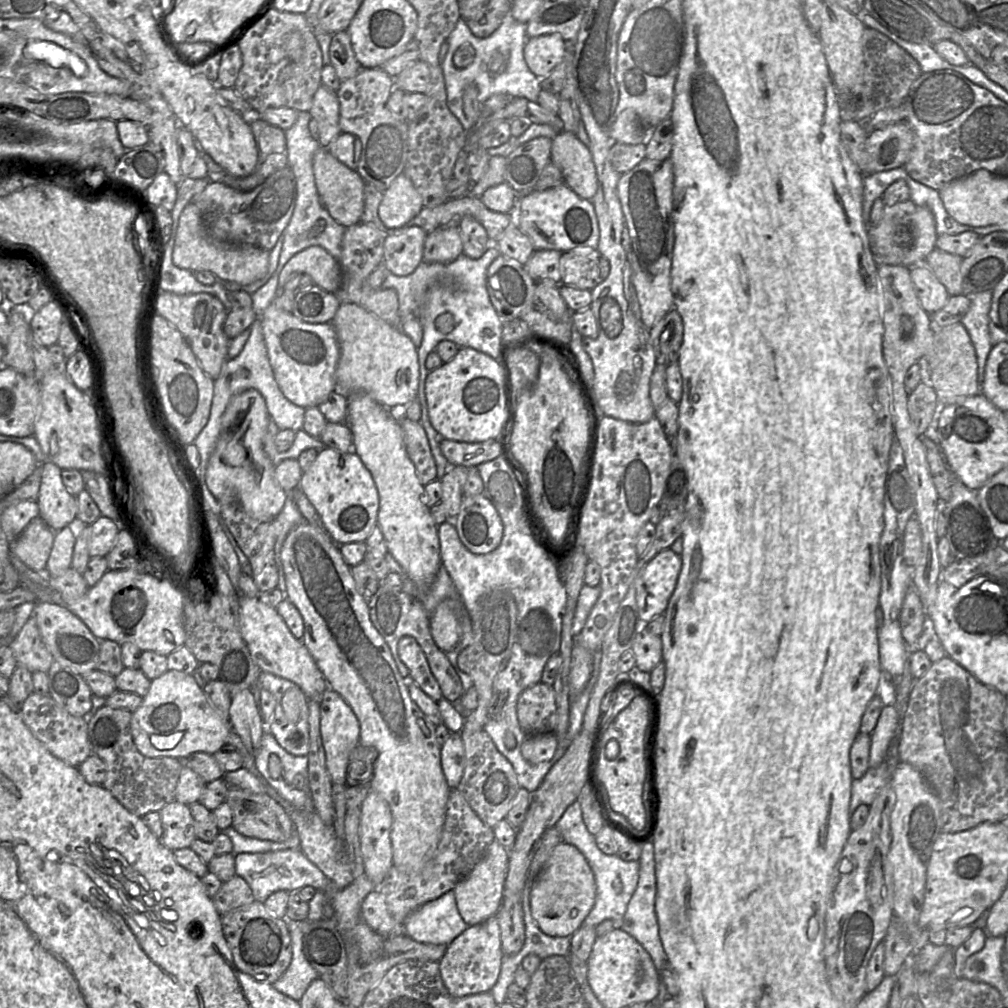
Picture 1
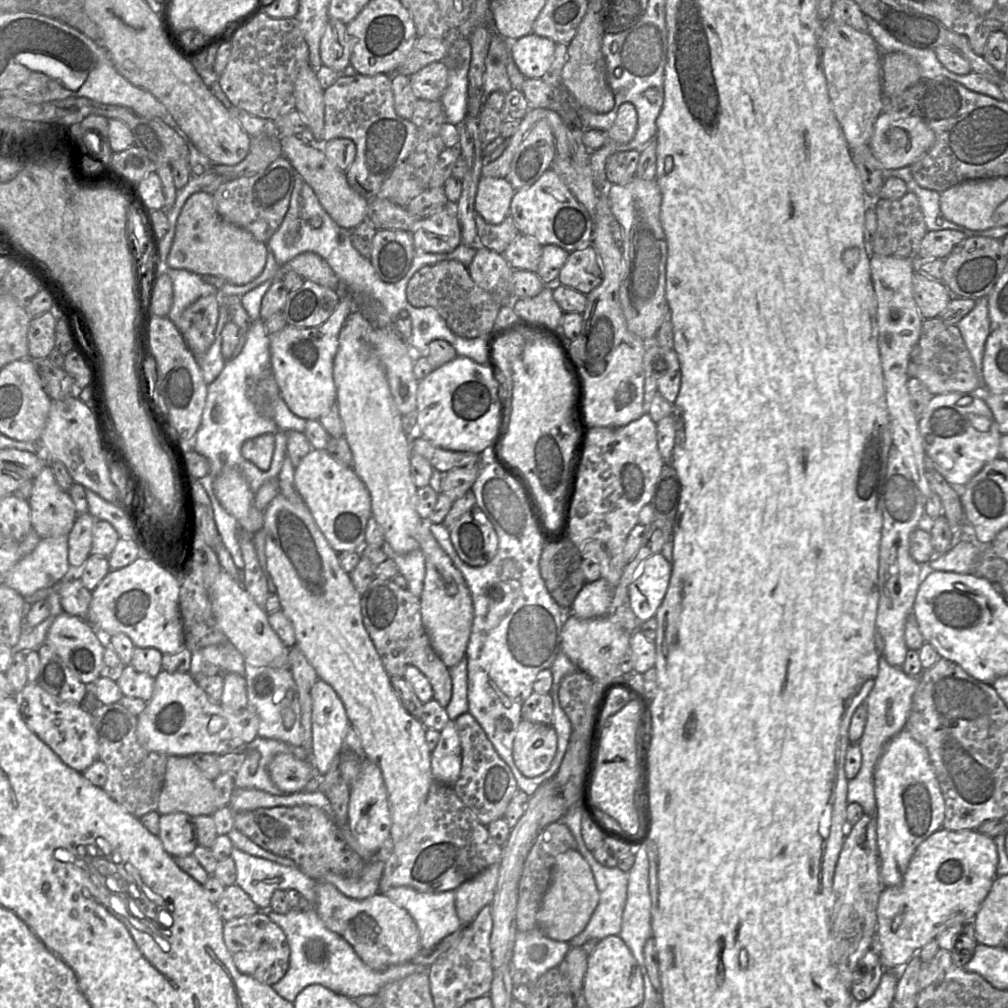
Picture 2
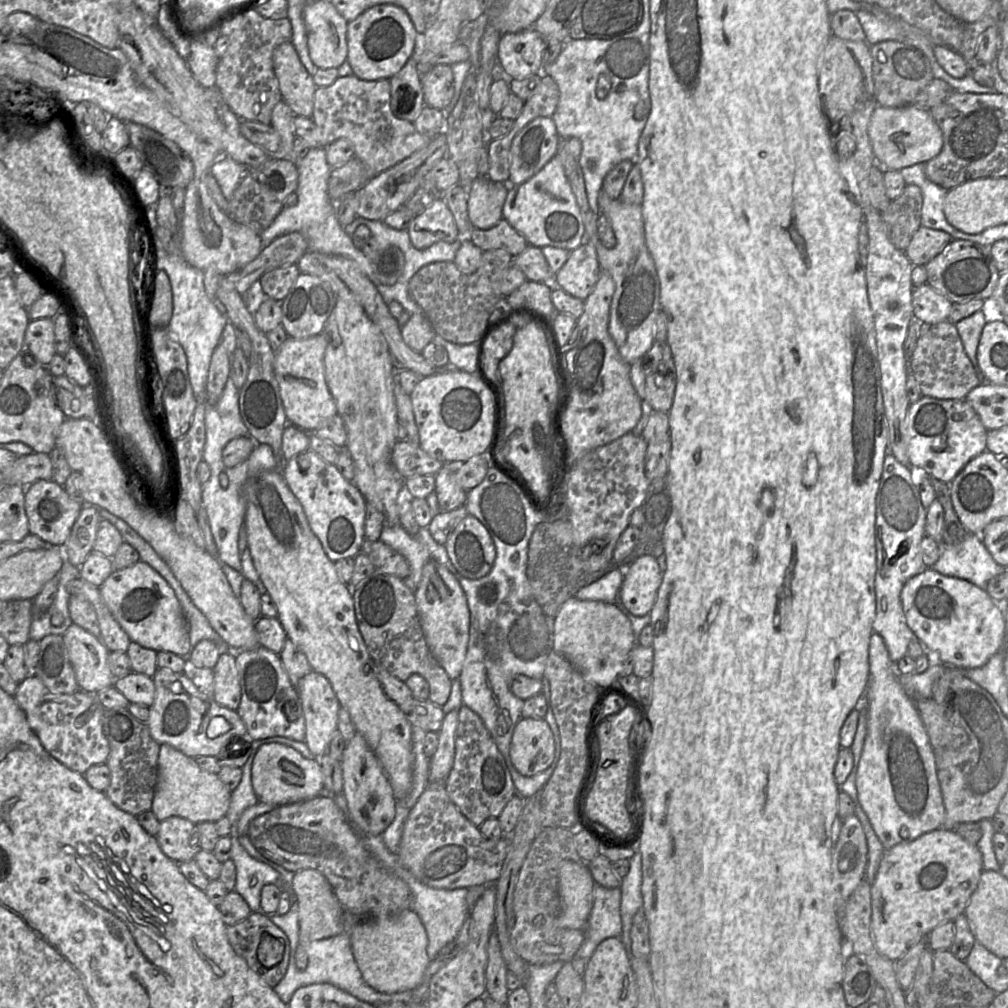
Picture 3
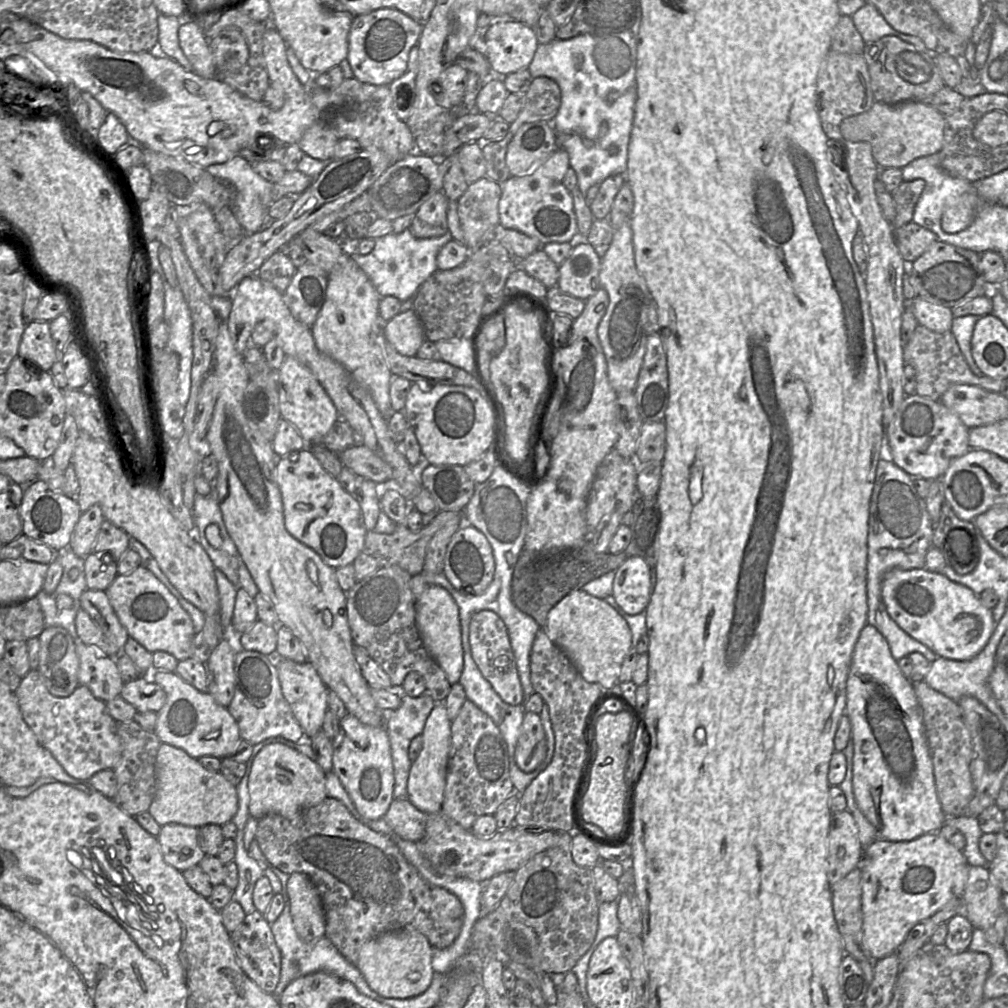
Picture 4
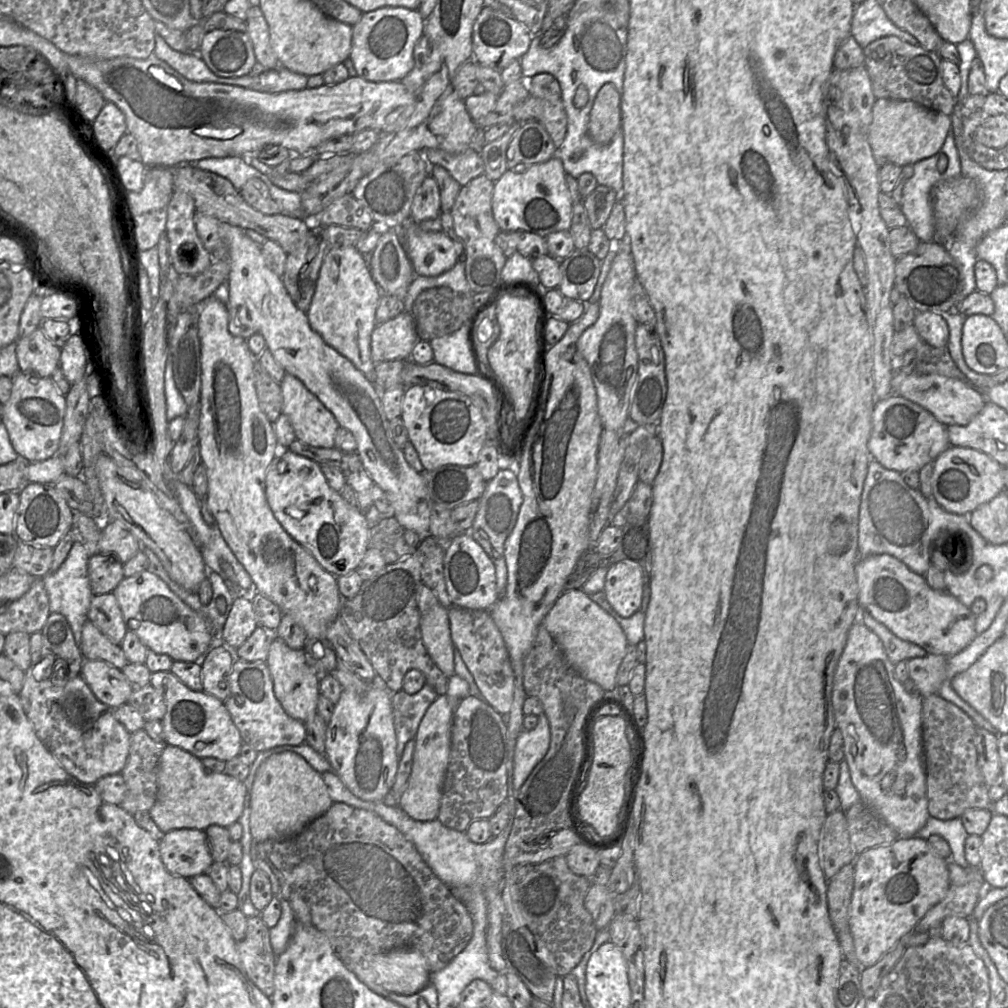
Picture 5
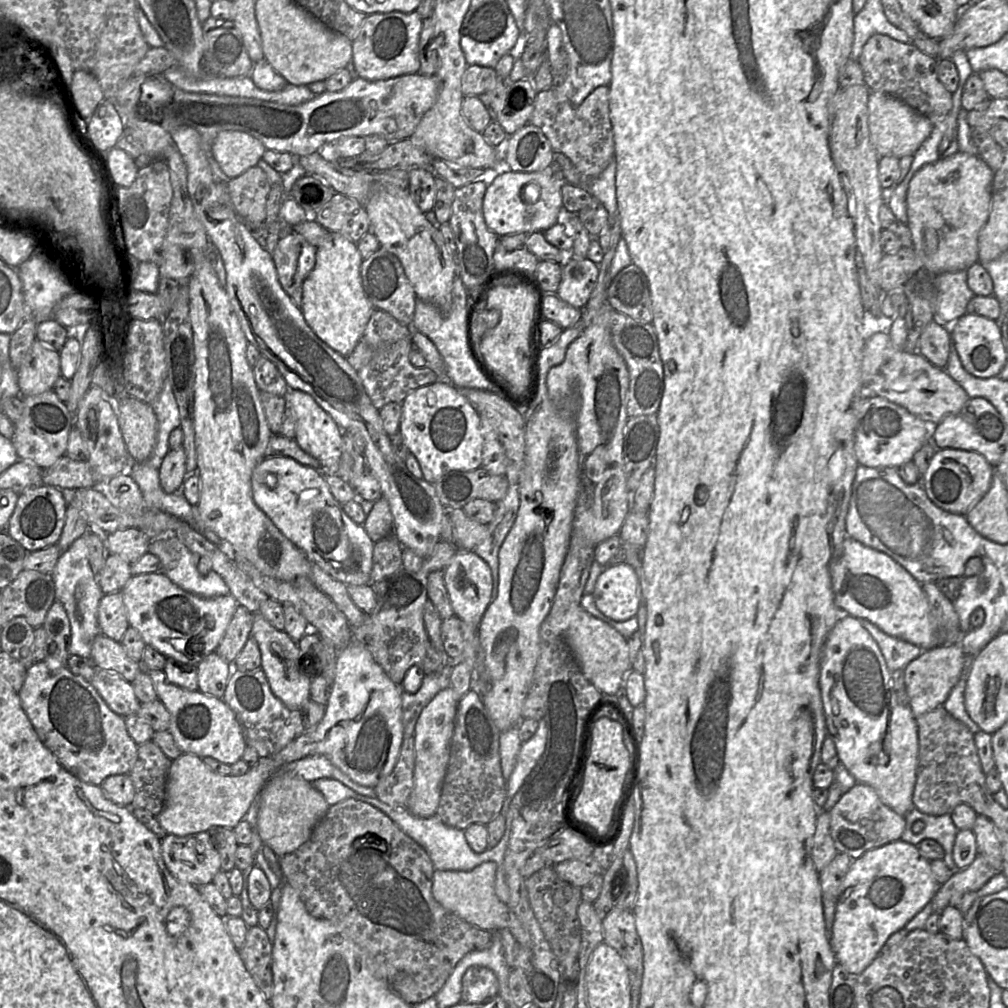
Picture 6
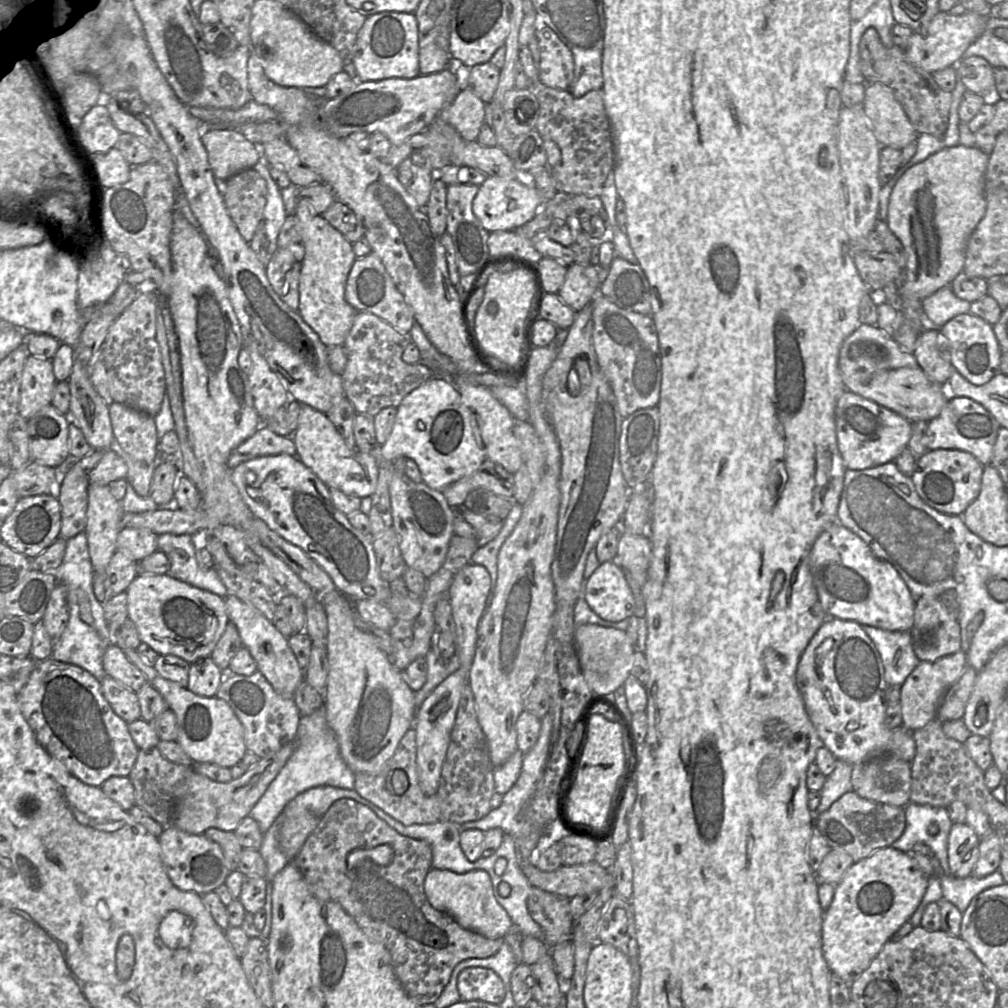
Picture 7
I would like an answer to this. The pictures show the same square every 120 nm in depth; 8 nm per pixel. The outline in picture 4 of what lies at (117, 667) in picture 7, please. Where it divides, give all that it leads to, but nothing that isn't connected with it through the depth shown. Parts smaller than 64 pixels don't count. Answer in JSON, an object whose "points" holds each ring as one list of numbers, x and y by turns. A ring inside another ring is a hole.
{"points":[[79,609,75,617,76,637,86,645,96,647,109,657,117,657,119,650,103,634,100,627,93,621,84,609]]}

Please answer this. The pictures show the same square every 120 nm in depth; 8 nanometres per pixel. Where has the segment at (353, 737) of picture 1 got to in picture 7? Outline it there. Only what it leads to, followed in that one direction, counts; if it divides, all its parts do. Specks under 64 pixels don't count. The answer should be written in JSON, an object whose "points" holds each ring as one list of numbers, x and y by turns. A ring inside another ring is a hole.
{"points":[[234,595,225,598,229,623,233,623,239,633,243,647,247,648,257,663,257,671,261,672,271,686,283,697,292,698,299,684,305,680,305,672,289,647,288,638,284,637,272,621,266,619,256,609]]}

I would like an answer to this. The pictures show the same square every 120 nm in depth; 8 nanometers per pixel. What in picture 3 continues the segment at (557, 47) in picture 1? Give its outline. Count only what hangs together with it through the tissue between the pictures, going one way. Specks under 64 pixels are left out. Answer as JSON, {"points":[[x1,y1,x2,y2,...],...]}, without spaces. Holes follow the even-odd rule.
{"points":[[533,28,503,33,498,43,497,60,513,78,523,79,542,73,544,42]]}

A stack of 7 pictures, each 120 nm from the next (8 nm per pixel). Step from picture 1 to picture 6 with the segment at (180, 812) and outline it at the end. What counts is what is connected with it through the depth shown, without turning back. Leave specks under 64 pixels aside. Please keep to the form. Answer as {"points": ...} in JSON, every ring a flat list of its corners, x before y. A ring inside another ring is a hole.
{"points":[[208,832,188,836,167,834,161,840,167,870,179,882,194,887,210,883,221,871,221,860]]}

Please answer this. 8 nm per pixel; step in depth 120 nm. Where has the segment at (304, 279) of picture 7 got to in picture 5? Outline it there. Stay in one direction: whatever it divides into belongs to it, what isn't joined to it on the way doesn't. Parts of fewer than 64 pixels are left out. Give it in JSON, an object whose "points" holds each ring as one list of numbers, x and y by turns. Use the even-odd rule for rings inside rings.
{"points":[[355,246,330,247,324,256,316,290,307,317,310,327,341,355,350,360,374,385,375,363,371,358,371,335,383,294,375,283,367,262]]}

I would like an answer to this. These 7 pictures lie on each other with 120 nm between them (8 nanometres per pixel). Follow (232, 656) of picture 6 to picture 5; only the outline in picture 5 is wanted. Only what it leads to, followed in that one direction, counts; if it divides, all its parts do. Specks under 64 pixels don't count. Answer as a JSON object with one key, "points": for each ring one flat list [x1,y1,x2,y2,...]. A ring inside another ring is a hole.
{"points":[[249,595,238,596,233,601,224,627,214,638,230,649,237,649,258,626,253,605]]}

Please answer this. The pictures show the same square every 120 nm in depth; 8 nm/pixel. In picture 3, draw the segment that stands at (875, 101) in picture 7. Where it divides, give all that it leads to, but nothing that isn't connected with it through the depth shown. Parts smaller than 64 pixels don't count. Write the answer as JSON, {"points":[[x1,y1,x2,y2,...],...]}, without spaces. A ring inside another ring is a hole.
{"points":[[912,104,897,107,878,105,871,115,868,135,875,163,890,170,925,163,935,157,943,146,942,131,930,111]]}

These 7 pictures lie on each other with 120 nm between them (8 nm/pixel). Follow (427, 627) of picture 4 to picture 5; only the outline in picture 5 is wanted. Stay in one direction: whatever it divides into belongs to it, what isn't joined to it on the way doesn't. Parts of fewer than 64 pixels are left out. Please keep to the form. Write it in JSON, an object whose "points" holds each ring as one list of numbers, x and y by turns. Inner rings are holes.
{"points":[[437,603,421,614,420,630,423,644,434,663,447,678,455,674,454,651,448,609]]}

